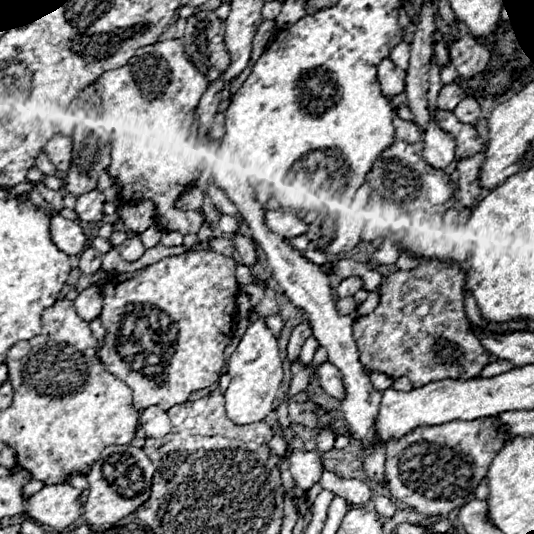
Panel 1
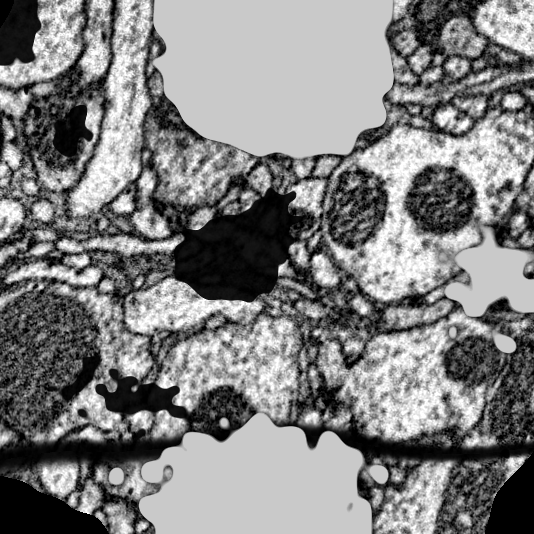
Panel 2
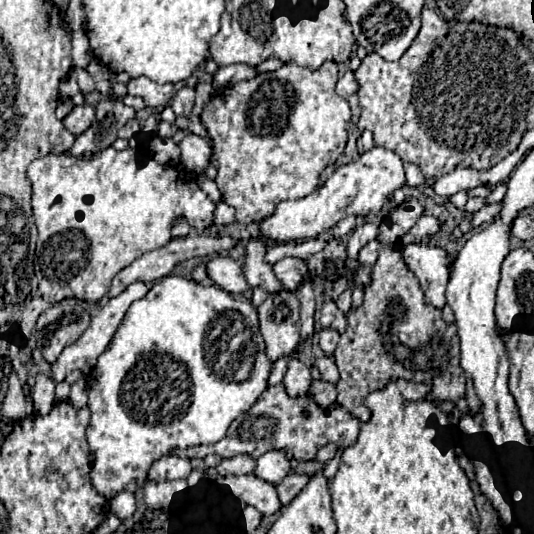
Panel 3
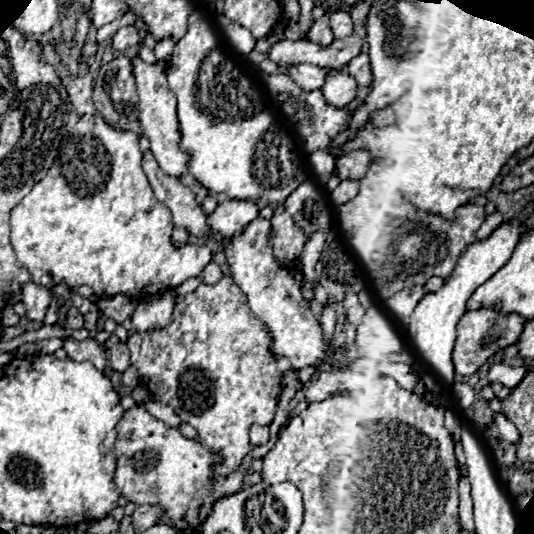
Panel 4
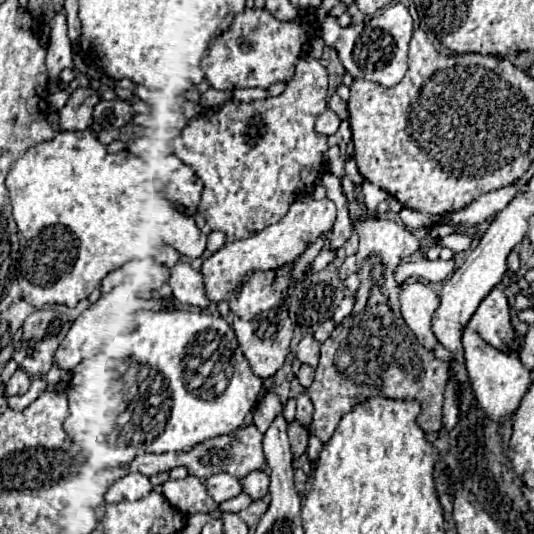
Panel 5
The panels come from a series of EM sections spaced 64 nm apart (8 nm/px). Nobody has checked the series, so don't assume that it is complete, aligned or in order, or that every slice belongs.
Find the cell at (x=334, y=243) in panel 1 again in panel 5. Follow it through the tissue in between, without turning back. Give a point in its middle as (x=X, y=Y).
(x=264, y=341)

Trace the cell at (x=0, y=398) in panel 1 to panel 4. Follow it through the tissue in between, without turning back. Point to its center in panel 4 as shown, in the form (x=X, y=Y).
(x=144, y=516)

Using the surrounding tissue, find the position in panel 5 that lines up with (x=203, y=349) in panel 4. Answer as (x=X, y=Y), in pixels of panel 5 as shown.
(x=243, y=173)

